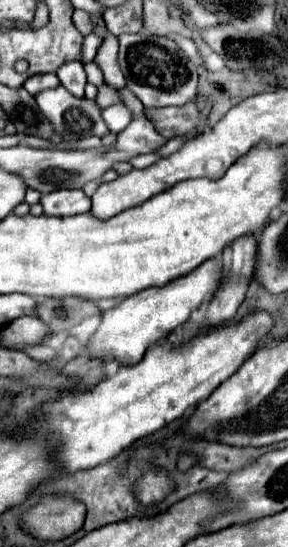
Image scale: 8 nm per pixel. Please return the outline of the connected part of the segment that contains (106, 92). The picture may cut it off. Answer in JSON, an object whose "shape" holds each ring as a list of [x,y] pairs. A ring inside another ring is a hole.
{"shape":[[[103,85],[103,87],[99,87],[99,95],[97,95],[95,103],[97,103],[101,109],[105,109],[105,107],[109,107],[109,105],[113,105],[113,103],[121,103],[121,97],[117,97],[117,89],[115,89],[115,87]]]}

